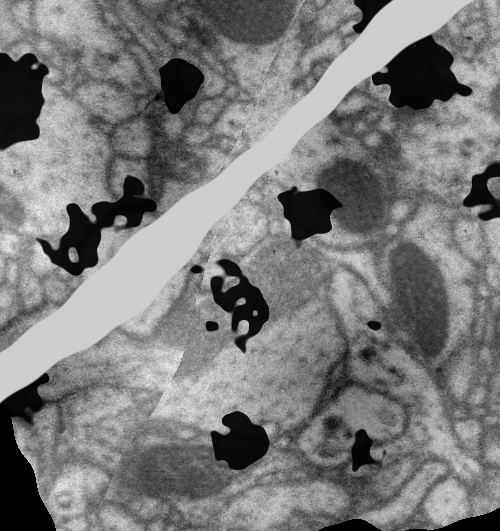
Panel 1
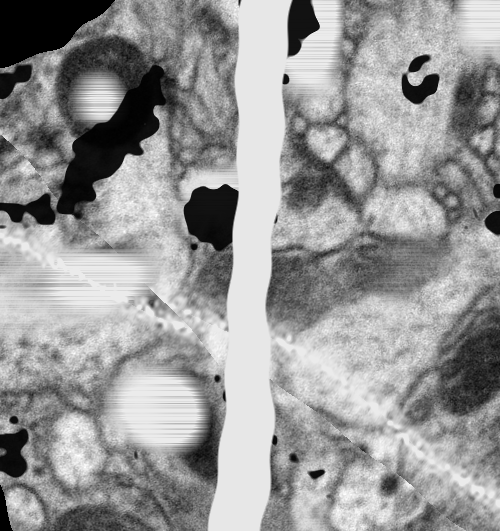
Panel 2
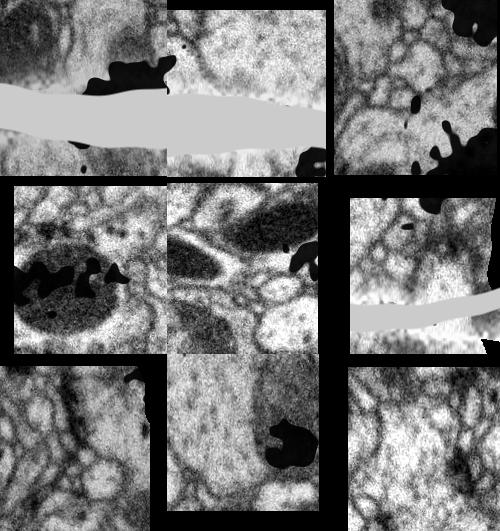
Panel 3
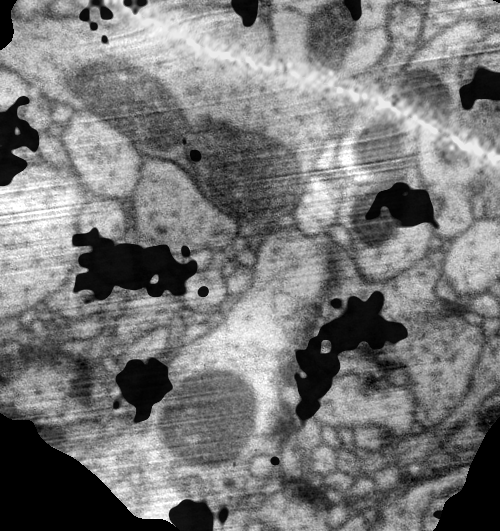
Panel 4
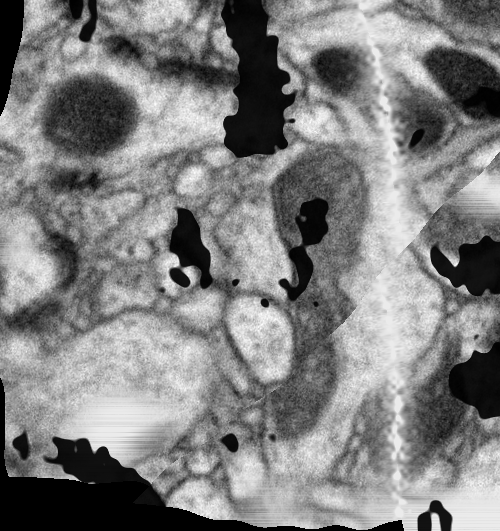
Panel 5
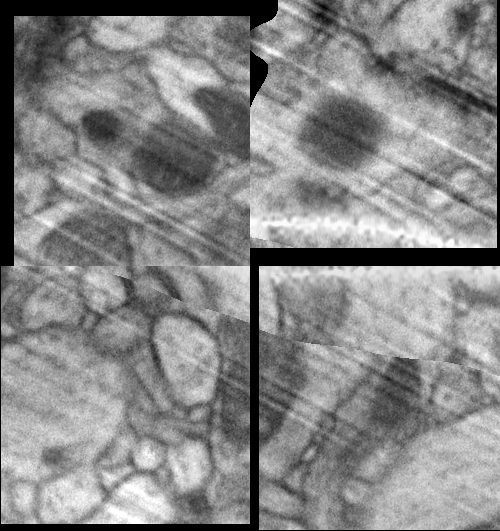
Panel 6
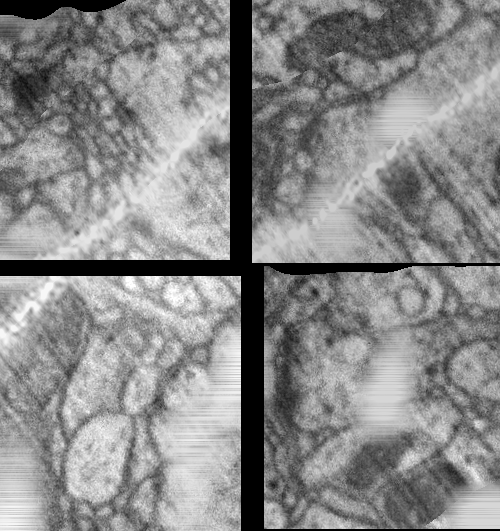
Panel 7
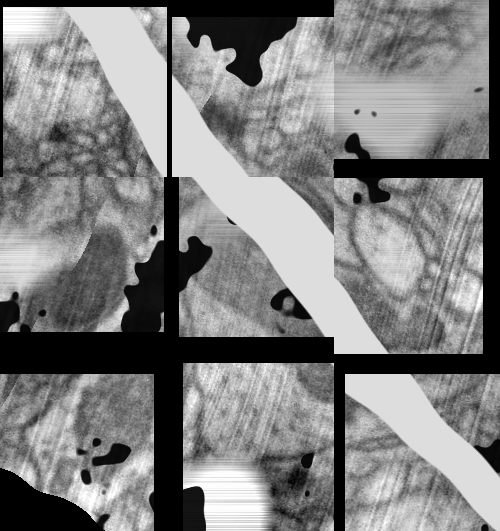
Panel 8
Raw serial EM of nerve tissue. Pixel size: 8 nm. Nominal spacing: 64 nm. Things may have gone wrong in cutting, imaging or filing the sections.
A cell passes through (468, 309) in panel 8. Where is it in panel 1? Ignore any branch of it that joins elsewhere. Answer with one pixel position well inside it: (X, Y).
(1, 306)

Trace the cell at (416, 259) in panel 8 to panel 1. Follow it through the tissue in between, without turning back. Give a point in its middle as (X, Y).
(111, 247)

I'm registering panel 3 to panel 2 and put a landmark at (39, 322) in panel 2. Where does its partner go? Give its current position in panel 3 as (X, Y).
(446, 512)

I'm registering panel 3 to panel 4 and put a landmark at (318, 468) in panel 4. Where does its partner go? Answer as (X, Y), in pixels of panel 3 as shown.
(51, 415)

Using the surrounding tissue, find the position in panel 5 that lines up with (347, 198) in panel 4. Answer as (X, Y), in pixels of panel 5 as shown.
(349, 103)

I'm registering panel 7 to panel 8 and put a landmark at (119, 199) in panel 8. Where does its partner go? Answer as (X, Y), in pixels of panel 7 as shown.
(25, 211)

